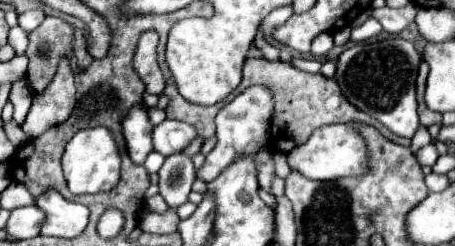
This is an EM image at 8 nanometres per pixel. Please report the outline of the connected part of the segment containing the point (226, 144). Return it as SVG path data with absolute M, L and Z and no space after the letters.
M250 86L242 94L238 94L232 102L228 102L216 116L216 136L218 144L206 156L204 166L196 172L198 180L212 182L228 164L238 160L244 154L252 154L260 150L268 142L270 118L274 114L274 94L266 90L266 86Z

